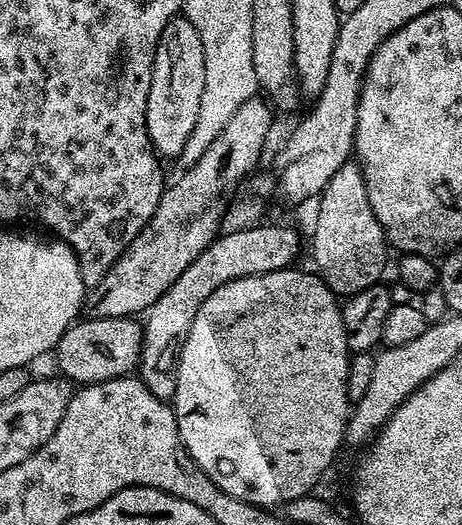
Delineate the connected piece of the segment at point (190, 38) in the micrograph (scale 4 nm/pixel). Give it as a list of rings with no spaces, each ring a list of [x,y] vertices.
[[[185,17],[173,19],[160,35],[153,59],[152,84],[148,91],[148,109],[145,111],[145,123],[148,125],[149,139],[155,151],[162,156],[177,158],[181,156],[183,147],[192,129],[195,128],[199,116],[200,98],[204,91],[204,47],[195,26]]]

